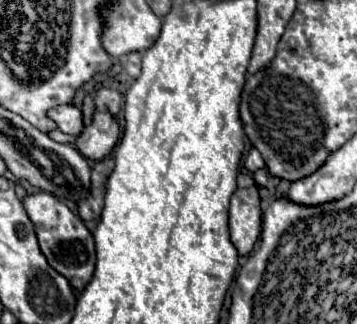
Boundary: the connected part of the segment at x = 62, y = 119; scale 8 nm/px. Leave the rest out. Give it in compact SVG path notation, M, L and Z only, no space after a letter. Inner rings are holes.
M60 105L48 111L48 117L58 125L62 133L70 135L80 135L82 131L82 111L76 109L74 105Z

